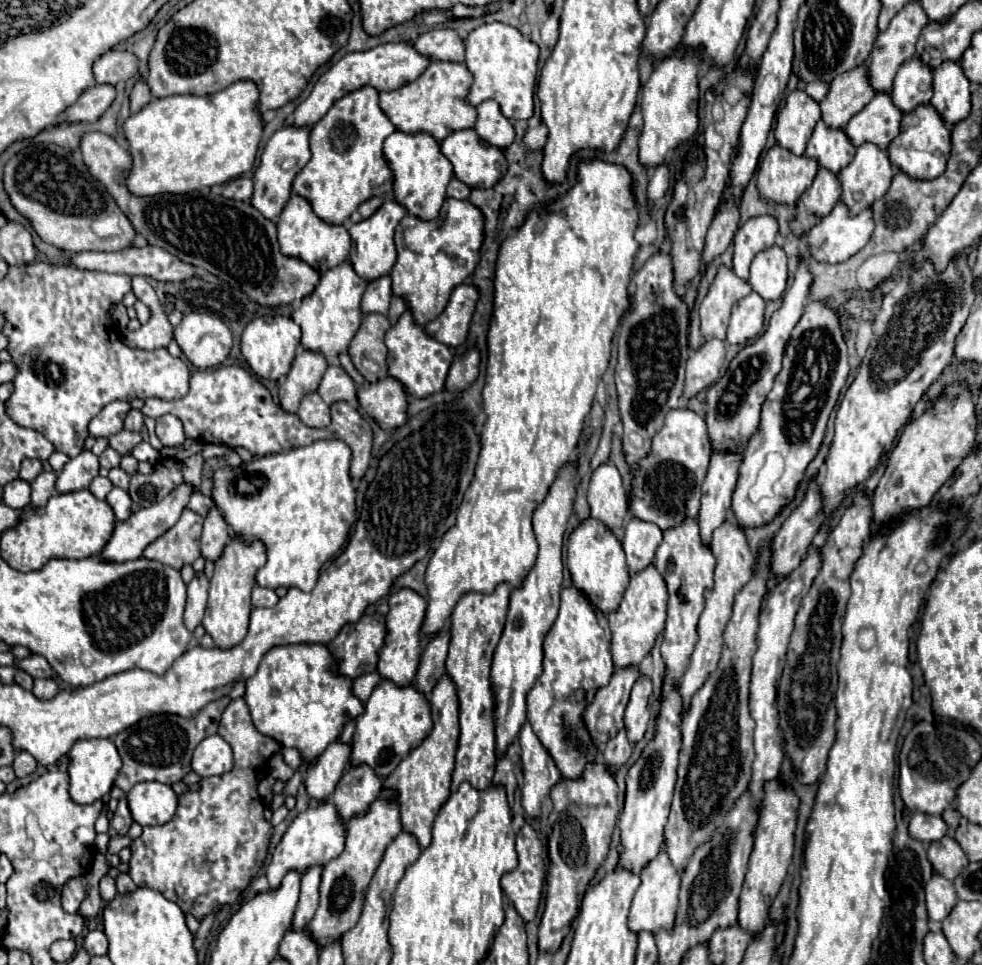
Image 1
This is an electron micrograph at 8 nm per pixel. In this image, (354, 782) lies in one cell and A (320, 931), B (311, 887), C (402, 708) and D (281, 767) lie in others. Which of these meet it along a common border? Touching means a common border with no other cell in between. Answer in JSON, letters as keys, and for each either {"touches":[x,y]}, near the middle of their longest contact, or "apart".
{"A":{"touches":[367,809]},"B":"apart","C":{"touches":[369,766]},"D":"apart"}

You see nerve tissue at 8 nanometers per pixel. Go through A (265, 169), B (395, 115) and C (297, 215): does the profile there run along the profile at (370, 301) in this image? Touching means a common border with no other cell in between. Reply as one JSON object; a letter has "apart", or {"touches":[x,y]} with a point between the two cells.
{"A":"apart","B":"apart","C":"apart"}

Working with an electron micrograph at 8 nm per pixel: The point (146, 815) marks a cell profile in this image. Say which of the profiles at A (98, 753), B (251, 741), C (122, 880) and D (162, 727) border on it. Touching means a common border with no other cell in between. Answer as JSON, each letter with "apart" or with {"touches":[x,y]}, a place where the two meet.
{"A":"apart","B":{"touches":[168,820]},"C":"apart","D":{"touches":[149,780]}}

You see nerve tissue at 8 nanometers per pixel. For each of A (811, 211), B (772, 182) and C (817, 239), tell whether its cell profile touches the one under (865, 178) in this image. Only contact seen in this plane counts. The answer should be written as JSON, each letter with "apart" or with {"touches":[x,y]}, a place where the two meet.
{"A":{"touches":[840,185]},"B":"apart","C":{"touches":[849,209]}}

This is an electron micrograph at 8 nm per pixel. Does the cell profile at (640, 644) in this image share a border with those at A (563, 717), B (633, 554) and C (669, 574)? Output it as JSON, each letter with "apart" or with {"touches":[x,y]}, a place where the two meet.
{"A":{"touches":[610,641]},"B":{"touches":[644,568]},"C":{"touches":[667,594]}}

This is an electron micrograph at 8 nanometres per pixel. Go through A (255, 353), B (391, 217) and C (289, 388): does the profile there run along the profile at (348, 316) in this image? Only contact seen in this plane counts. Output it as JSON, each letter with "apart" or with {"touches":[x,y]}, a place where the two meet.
{"A":{"touches":[299,328]},"B":{"touches":[356,272]},"C":{"touches":[316,351]}}

